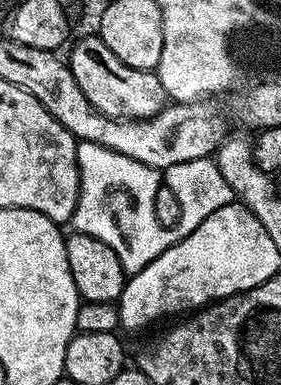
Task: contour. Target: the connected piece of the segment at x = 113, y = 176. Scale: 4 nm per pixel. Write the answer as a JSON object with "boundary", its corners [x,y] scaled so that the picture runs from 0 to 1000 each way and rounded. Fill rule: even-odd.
{"boundary":[[[310,364],[278,366],[278,387],[270,390],[270,421],[278,423],[278,449],[285,452],[285,494],[278,496],[278,532],[270,545],[256,556],[256,566],[242,574],[246,590],[267,603],[285,608],[313,608],[327,618],[356,618],[356,629],[374,629],[381,639],[399,639],[399,649],[413,649],[413,670],[427,670],[427,691],[452,712],[473,712],[512,701],[512,691],[527,691],[527,681],[541,681],[569,660],[584,660],[584,649],[598,649],[598,639],[612,639],[626,631],[619,618],[619,603],[577,603],[573,592],[562,592],[569,577],[555,577],[555,543],[541,538],[555,525],[555,494],[580,486],[584,468],[573,455],[541,452],[537,439],[512,431],[512,421],[484,421],[484,410],[456,410],[441,400],[413,400],[413,390],[384,390],[384,379],[356,379],[342,369],[313,369]],[[391,416],[391,447],[374,447],[377,423]]]}

